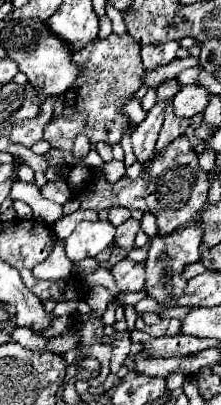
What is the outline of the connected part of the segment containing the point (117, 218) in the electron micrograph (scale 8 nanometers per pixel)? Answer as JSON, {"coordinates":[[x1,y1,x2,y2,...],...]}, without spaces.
{"coordinates":[[115,207,115,209,109,211,109,221,111,221,115,227,121,225,121,223,125,223,129,217,131,217,131,211,129,211,129,209,123,209,123,207]]}

